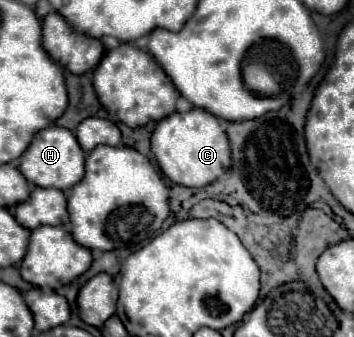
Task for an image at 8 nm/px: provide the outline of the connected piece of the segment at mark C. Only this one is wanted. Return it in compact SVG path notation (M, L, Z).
M202 109L174 113L158 121L152 133L152 153L162 173L184 187L206 187L230 167L230 145L218 119Z

